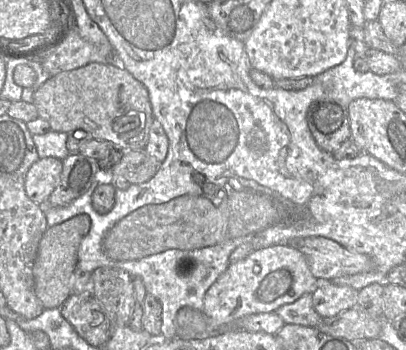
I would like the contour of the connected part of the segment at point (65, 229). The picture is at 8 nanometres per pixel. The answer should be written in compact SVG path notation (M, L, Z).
M79 214L48 227L44 232L33 266L33 277L35 294L45 309L60 308L71 295L71 276L76 268L77 250L82 237L88 233L89 228L89 216Z

